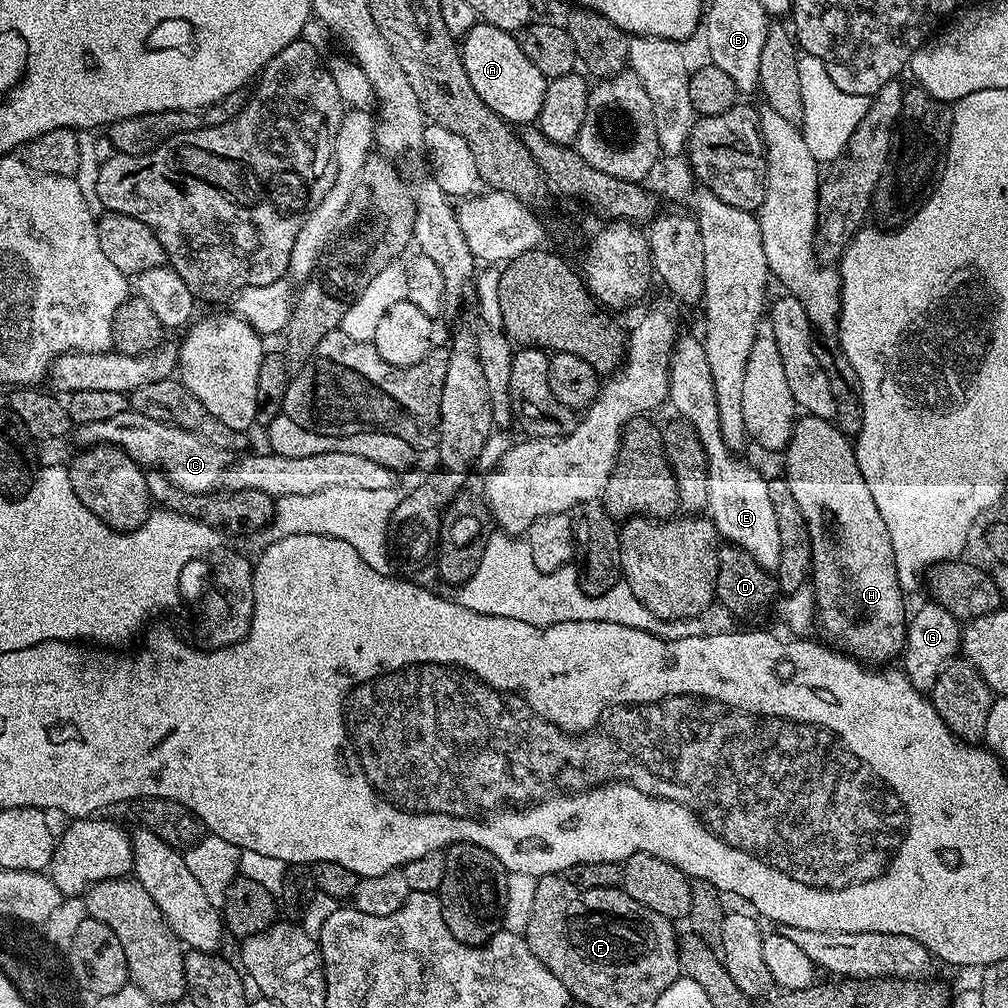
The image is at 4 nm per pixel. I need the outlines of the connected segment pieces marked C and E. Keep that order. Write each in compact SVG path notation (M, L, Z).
M131 410L103 422L77 424L74 428L75 436L77 445L80 446L113 444L145 469L165 472L176 488L187 492L211 493L215 489L212 487L223 481L224 471L234 460L233 453L206 442L189 428L179 428L177 424L146 418L146 414L138 414Z
M681 335L677 339L676 347L672 349L672 357L670 358L670 366L668 367L668 398L667 403L672 404L672 408L677 417L686 422L690 422L690 426L694 426L694 430L698 433L698 439L702 441L702 450L706 450L708 455L708 477L706 478L706 486L708 487L708 507L706 509L707 515L714 522L717 532L727 543L738 546L742 550L746 550L754 558L754 562L758 562L758 566L762 566L769 573L775 573L776 567L780 564L782 558L782 541L780 541L778 535L778 517L774 514L774 505L770 502L770 490L768 489L768 481L764 480L762 474L754 468L754 466L748 464L748 461L741 458L737 453L730 450L730 446L726 446L726 438L722 438L722 425L718 423L718 398L714 398L714 377L710 374L710 361L706 359L706 350L704 349L703 339L697 338L696 340L692 336Z

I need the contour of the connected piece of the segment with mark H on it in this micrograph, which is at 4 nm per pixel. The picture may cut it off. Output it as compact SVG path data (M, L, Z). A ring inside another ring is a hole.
M807 414L801 415L793 426L792 436L786 447L784 455L784 476L790 486L790 494L794 494L794 499L798 501L798 510L802 510L802 518L806 518L808 529L810 530L810 542L812 543L812 575L810 577L810 587L812 597L816 599L815 623L820 624L824 631L823 639L829 645L835 646L845 656L851 656L854 660L859 660L868 666L884 666L887 660L892 660L901 655L904 650L904 640L908 636L908 620L906 612L904 616L905 593L898 582L898 570L894 562L894 546L890 538L890 530L886 530L886 522L882 522L882 514L878 506L874 506L874 494L870 494L870 486L866 486L866 478L858 470L856 461L856 450L853 441L845 436L835 423L831 420L823 420L817 416Z

